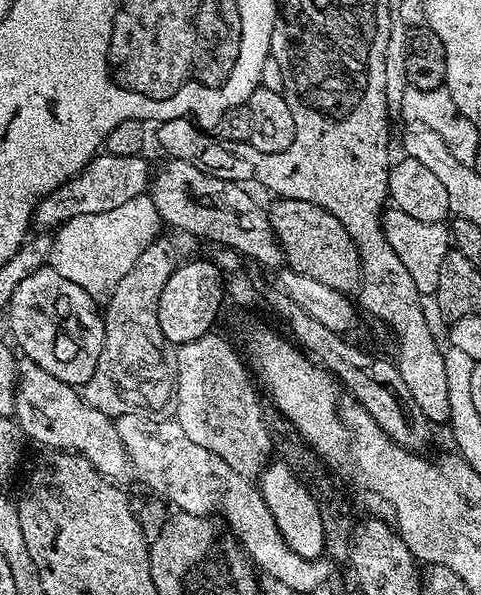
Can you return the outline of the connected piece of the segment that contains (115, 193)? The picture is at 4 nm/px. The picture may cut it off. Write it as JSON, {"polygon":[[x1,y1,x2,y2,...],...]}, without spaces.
{"polygon":[[106,151,100,152,75,177,71,177,61,187,49,191,39,200,35,209,33,225,39,231,60,229,69,219,77,219,77,215,98,215,101,211,113,211,113,207,121,207,129,203,129,199,137,199,148,192,153,174,152,166,147,166,146,156,122,157]]}

